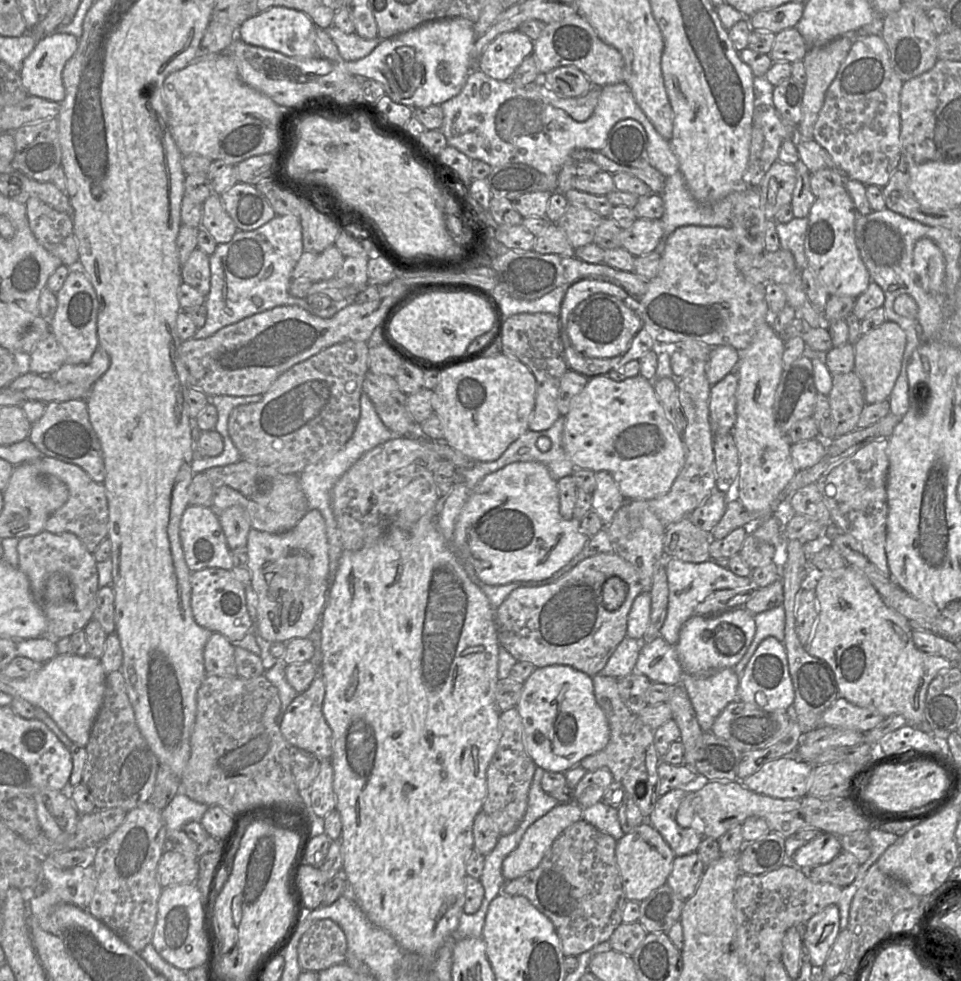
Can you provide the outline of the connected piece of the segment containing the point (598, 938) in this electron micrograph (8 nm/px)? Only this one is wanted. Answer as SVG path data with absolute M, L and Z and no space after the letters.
M580 820L566 828L553 842L539 865L525 875L506 881L501 892L527 898L553 923L565 956L575 956L608 941L615 929L623 923L622 912L627 901L615 855L616 840Z

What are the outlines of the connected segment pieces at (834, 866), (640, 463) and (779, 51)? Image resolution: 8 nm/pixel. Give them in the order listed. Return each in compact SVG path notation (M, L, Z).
M842 850L829 863L818 865L805 871L816 882L832 883L845 887L855 880L859 867L858 860L850 853Z
M607 375L589 378L564 416L562 444L575 468L610 473L627 501L665 495L686 457L682 437L668 418L652 381L640 375L620 382Z
M787 28L775 34L769 53L771 59L793 63L802 60L809 50L805 39L796 28Z

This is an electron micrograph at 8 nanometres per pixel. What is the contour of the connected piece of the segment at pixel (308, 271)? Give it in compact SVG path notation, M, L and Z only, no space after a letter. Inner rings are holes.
M334 245L323 252L304 251L292 272L292 280L319 282L336 276L342 267L345 256Z

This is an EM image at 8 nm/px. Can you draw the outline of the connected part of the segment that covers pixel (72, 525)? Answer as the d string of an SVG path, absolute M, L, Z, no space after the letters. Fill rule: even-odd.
M43 457L28 463L34 465L42 474L57 478L69 490L67 502L49 516L45 524L45 531L70 532L80 539L90 553L93 553L108 535L109 509L104 485L94 481L80 467L60 460L56 461L54 458Z

